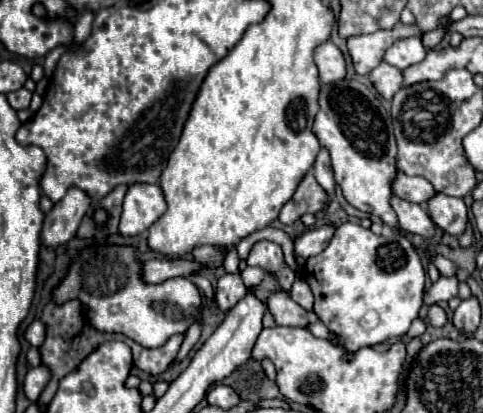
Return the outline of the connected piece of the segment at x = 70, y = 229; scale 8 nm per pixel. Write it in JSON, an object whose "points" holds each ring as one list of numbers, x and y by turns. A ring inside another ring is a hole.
{"points":[[71,186,71,190,67,190,67,194,51,208,51,212,45,214,41,234,43,244,47,248,55,248,59,244,69,242,75,236,89,206,91,196,85,190]]}

